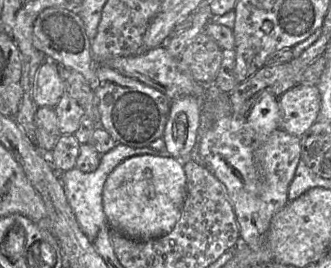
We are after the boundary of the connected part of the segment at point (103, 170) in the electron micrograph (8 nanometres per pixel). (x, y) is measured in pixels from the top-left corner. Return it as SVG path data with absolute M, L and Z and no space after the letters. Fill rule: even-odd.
M163 138L155 140L149 145L149 147L137 149L117 143L117 145L109 152L101 155L98 168L91 173L84 173L76 168L66 172L58 172L60 174L60 180L63 185L66 198L75 214L76 220L83 233L91 242L95 240L98 233L102 229L108 227L103 209L103 188L108 176L120 163L126 159L140 155L163 157L170 156Z

